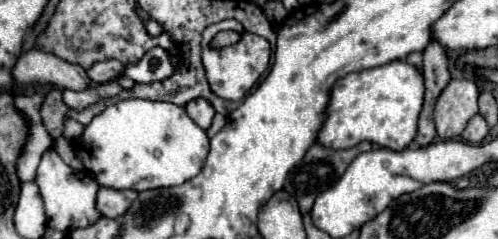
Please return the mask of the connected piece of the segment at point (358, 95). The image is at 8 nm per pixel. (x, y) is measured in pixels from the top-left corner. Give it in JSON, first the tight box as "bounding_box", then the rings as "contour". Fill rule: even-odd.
{"bounding_box":[317,60,423,150],"contour":[[[399,60],[347,74],[339,78],[329,92],[327,116],[317,134],[317,142],[331,150],[353,148],[363,140],[389,150],[405,150],[417,134],[423,90],[423,76],[407,62]]]}

